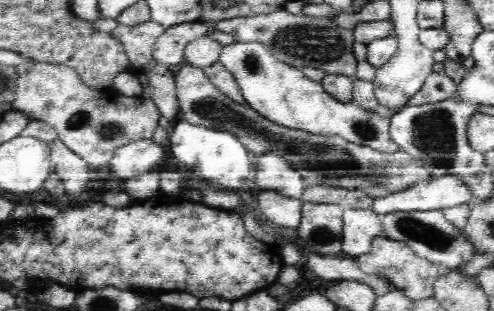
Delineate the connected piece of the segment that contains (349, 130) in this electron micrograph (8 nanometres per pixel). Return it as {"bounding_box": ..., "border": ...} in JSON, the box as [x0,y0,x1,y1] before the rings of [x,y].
{"bounding_box":[219,41,400,153],"border":[[[235,41],[224,45],[219,62],[237,80],[246,105],[261,117],[287,128],[337,135],[350,143],[385,153],[395,153],[400,149],[389,136],[387,115],[365,112],[353,101],[341,103],[335,100],[319,82],[307,78],[300,68],[278,60],[262,43]]]}

